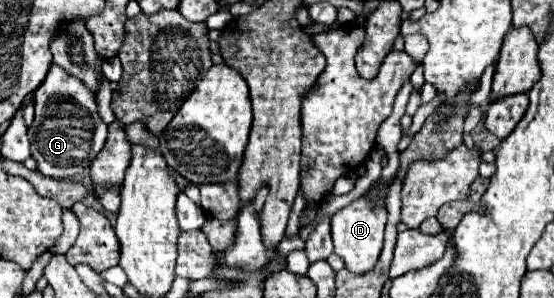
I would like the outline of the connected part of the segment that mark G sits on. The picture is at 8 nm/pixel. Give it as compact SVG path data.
M50 63L48 75L36 89L36 117L28 129L32 157L38 161L38 171L52 179L70 179L82 173L92 159L102 151L108 127L98 115L96 93L78 77L68 77L60 65Z

